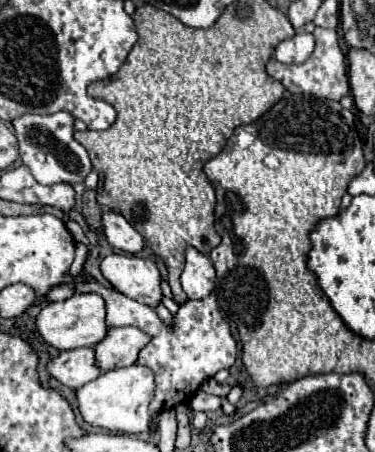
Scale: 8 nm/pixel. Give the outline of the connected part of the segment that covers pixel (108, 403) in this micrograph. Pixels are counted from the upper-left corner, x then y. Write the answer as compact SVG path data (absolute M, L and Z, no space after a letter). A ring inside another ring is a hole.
M141 364L101 372L95 380L77 388L75 398L77 398L77 408L85 424L89 426L111 430L111 432L123 432L123 434L147 432L149 402L153 398L153 372Z

